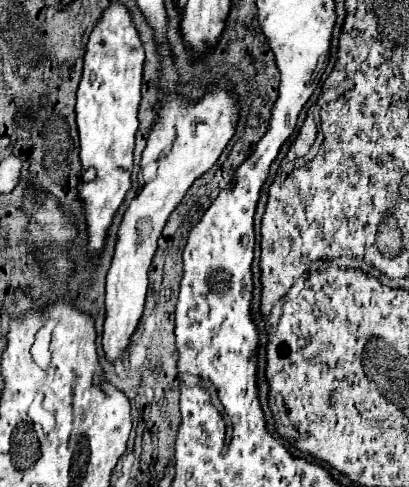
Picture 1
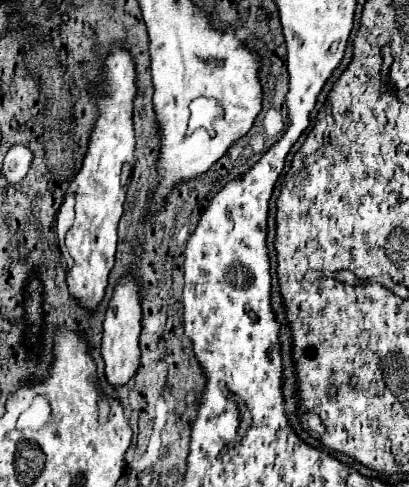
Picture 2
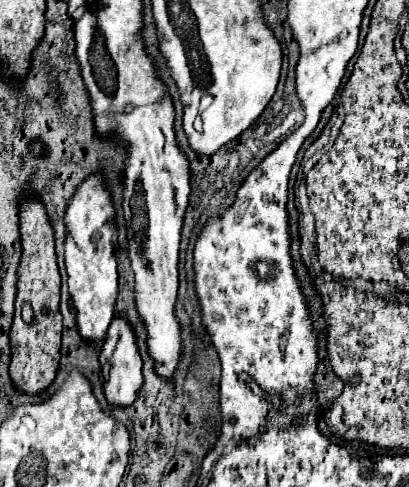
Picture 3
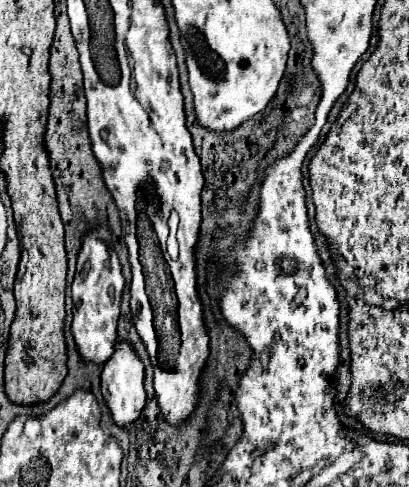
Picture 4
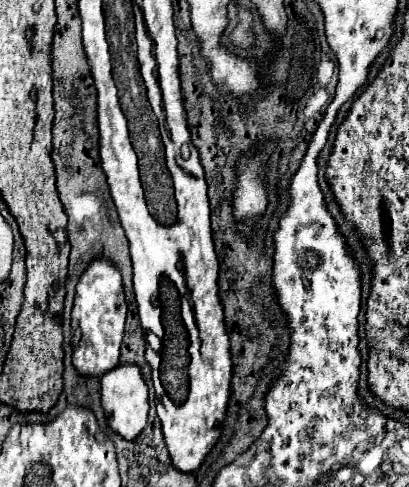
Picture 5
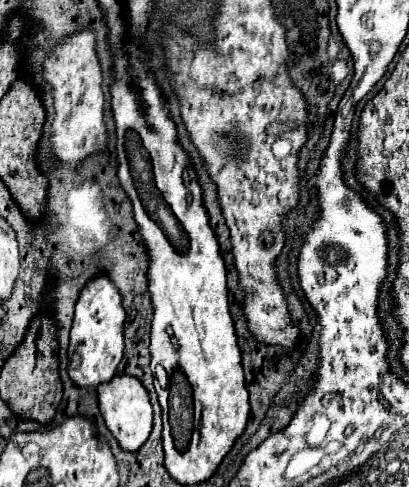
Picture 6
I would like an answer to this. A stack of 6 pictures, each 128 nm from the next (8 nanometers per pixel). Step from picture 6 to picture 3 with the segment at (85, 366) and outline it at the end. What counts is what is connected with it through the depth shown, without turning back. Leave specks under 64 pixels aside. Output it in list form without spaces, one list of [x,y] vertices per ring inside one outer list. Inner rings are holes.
[[[90,176],[86,182],[80,184],[76,190],[68,210],[66,210],[66,222],[68,222],[68,238],[70,244],[66,244],[66,270],[68,270],[68,286],[70,286],[70,298],[74,302],[74,314],[76,314],[76,328],[80,336],[88,342],[104,342],[108,326],[112,318],[116,316],[116,298],[118,298],[118,270],[116,270],[116,220],[114,220],[114,208],[110,192],[104,186],[104,180],[100,176]]]

